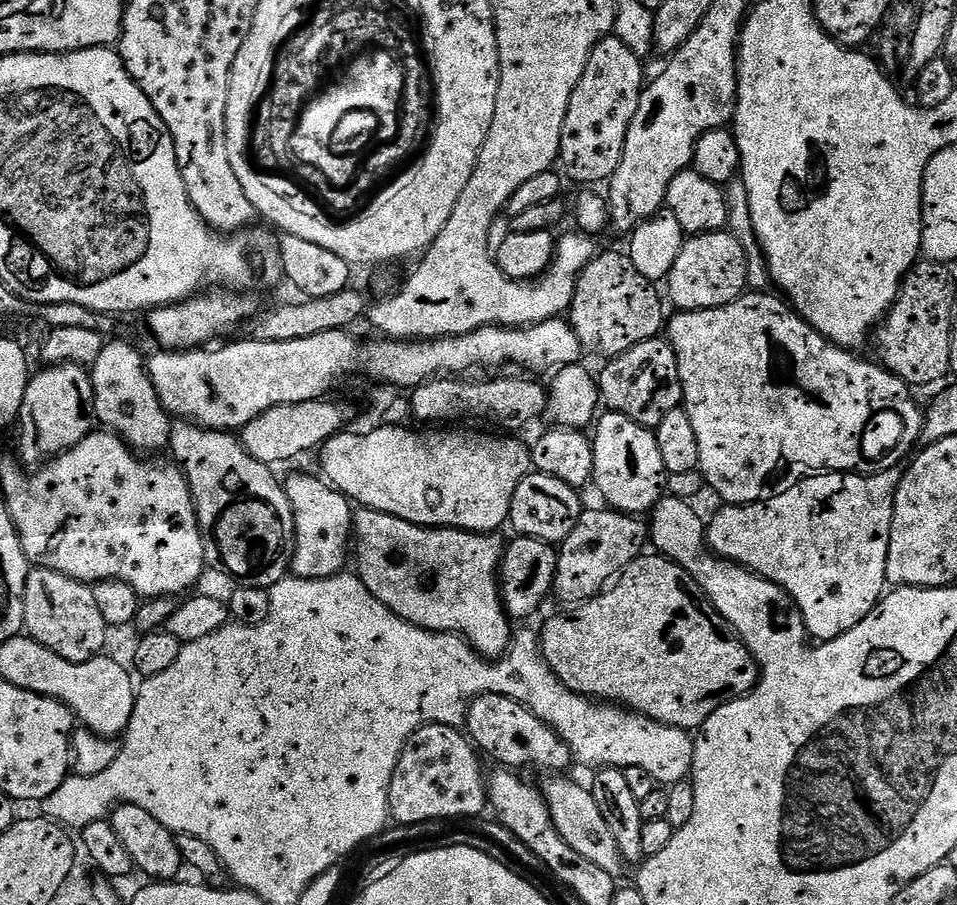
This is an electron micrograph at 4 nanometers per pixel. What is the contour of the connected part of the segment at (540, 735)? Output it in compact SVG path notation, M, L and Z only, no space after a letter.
M487 692L484 696L479 696L468 705L468 719L466 721L466 732L473 744L481 753L486 754L492 760L497 760L498 765L508 770L520 770L518 768L528 768L533 764L536 768L545 768L548 774L564 774L568 767L573 767L572 751L566 742L542 718L530 711L524 704L514 702L502 694L490 694Z

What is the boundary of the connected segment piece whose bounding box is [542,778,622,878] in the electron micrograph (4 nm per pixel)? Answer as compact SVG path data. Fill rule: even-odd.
M548 778L542 787L542 795L548 804L550 818L561 835L562 841L575 853L582 854L589 862L594 862L601 870L616 877L620 874L622 857L618 850L618 842L614 842L614 834L610 834L610 826L598 814L598 802L594 802L591 791L568 778Z

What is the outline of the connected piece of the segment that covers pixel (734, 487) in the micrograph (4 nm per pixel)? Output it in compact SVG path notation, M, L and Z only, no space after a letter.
M752 290L747 294L740 296L734 302L730 302L726 306L718 306L717 308L707 308L706 310L694 310L693 312L685 312L683 310L677 311L676 317L669 319L666 324L666 339L669 344L672 345L674 354L678 358L678 378L682 378L682 394L684 395L682 401L682 407L684 412L690 418L690 426L694 426L694 438L698 438L698 458L700 459L700 466L698 469L699 475L704 475L704 480L717 492L718 495L724 499L725 505L731 506L733 504L758 504L765 499L766 493L769 491L768 479L775 474L776 470L783 466L784 463L797 464L800 468L808 468L809 473L812 474L823 474L825 472L857 472L862 476L873 476L879 472L885 472L891 468L903 465L905 463L904 453L910 448L915 449L920 439L920 431L924 429L924 412L922 408L916 405L916 400L912 397L913 389L909 385L905 384L904 381L899 380L897 376L893 376L887 368L881 366L879 363L873 362L871 364L868 360L863 360L860 354L855 351L840 348L836 344L830 343L818 330L814 330L811 326L806 323L804 319L796 313L796 309L791 304L785 302L779 295L767 296L769 293L764 290Z

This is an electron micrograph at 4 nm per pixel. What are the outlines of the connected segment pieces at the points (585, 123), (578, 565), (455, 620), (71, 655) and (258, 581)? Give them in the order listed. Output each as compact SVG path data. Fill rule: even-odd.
M614 34L599 40L586 62L586 70L582 70L582 78L578 78L578 86L572 88L568 95L568 109L566 122L560 127L560 158L564 164L563 171L567 179L577 180L580 186L600 186L611 181L618 170L618 162L622 162L622 150L626 146L626 134L630 130L630 122L638 110L640 94L646 87L644 68L641 57L626 46L626 42L619 40Z
M607 506L599 507L581 511L574 530L559 545L554 592L564 600L583 602L599 596L613 577L641 555L643 548L640 547L649 543L650 528L645 521L644 524L640 521L643 519Z
M360 508L354 516L355 571L360 581L398 618L431 632L452 632L463 636L475 652L485 658L499 658L514 635L514 624L504 610L500 596L500 559L505 545L499 535L464 532L461 528L426 528L390 514Z
M33 567L24 591L24 626L27 635L54 654L70 662L86 662L105 651L110 629L94 602L91 587L83 580L58 574L49 568Z
M177 419L168 443L171 459L192 485L200 530L204 533L204 559L217 564L236 582L249 588L272 589L289 575L296 549L296 527L283 483L271 467L244 449L243 439L228 430L203 428Z

